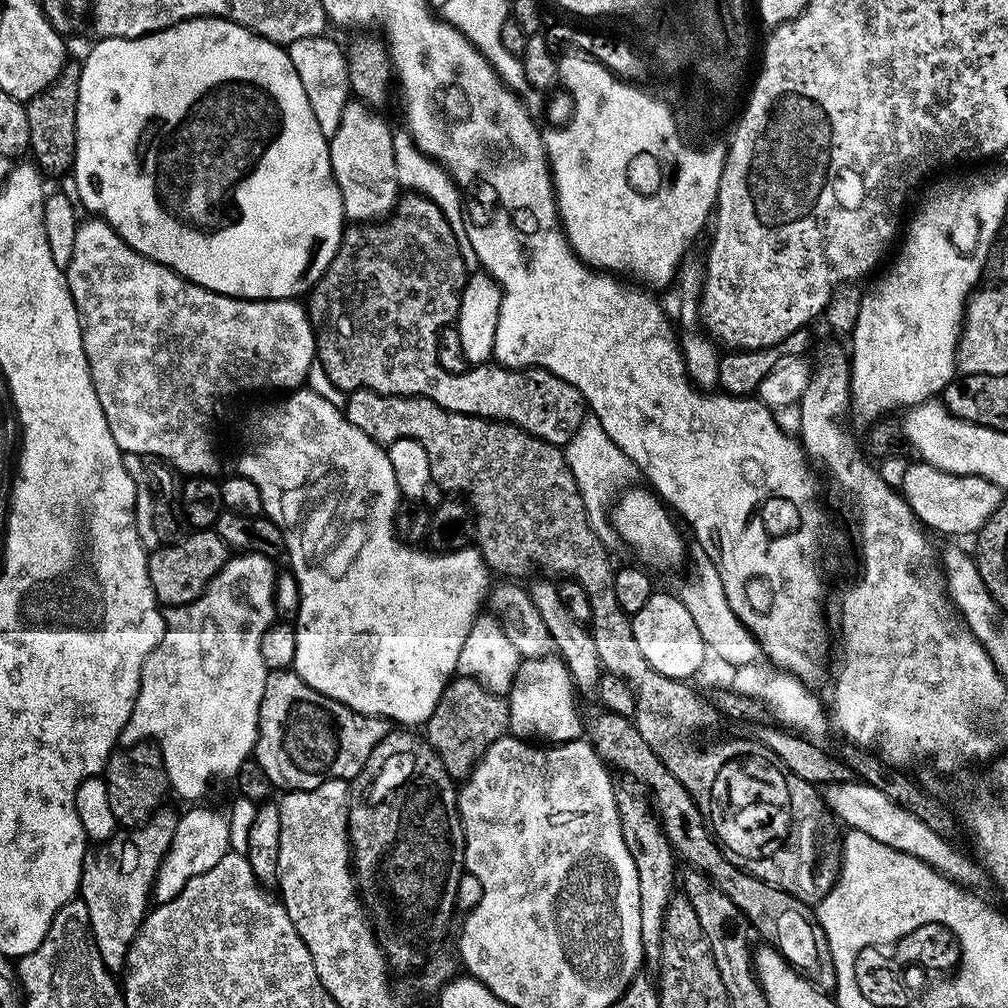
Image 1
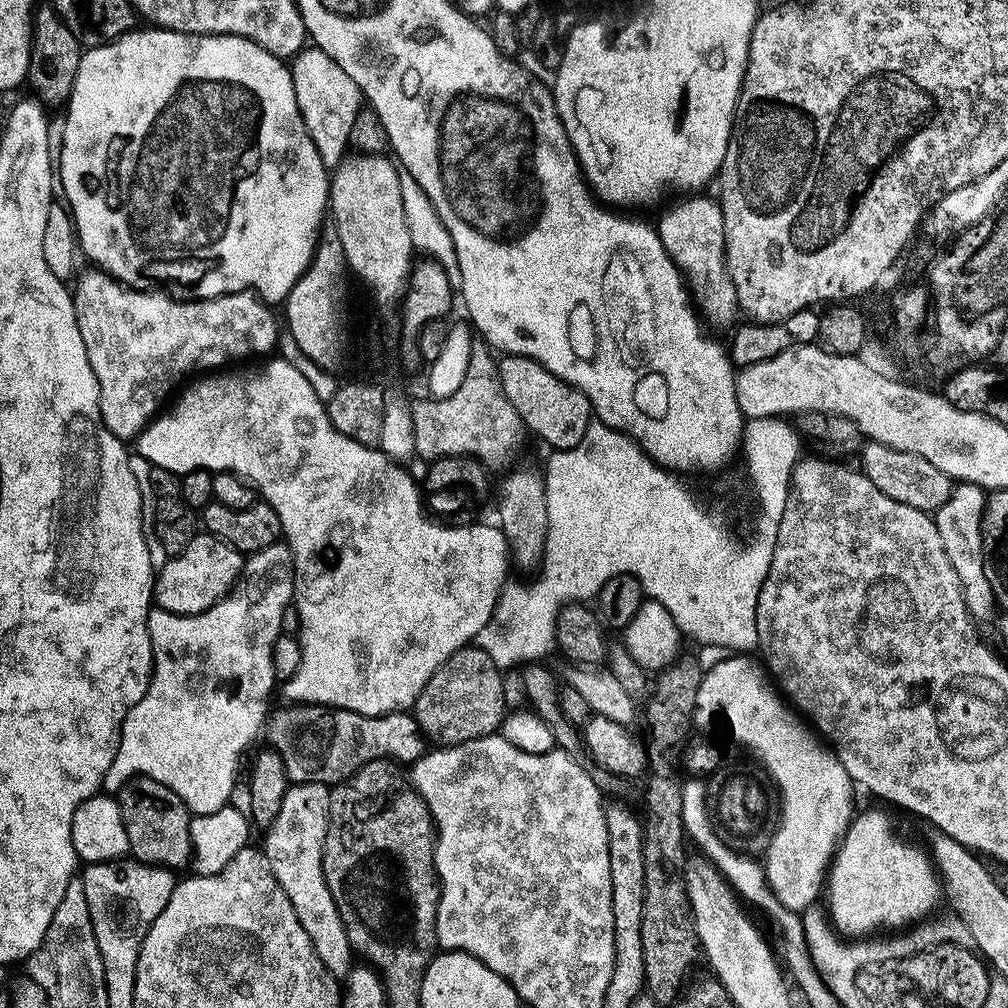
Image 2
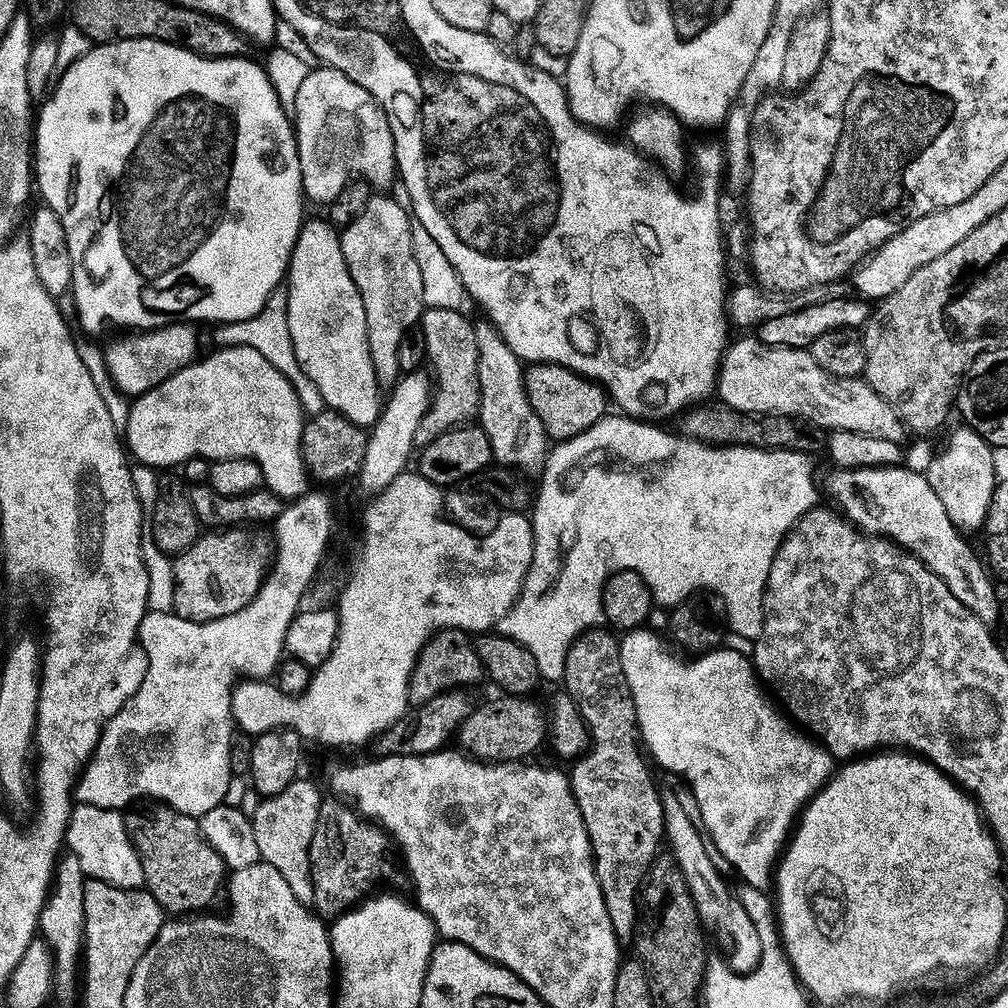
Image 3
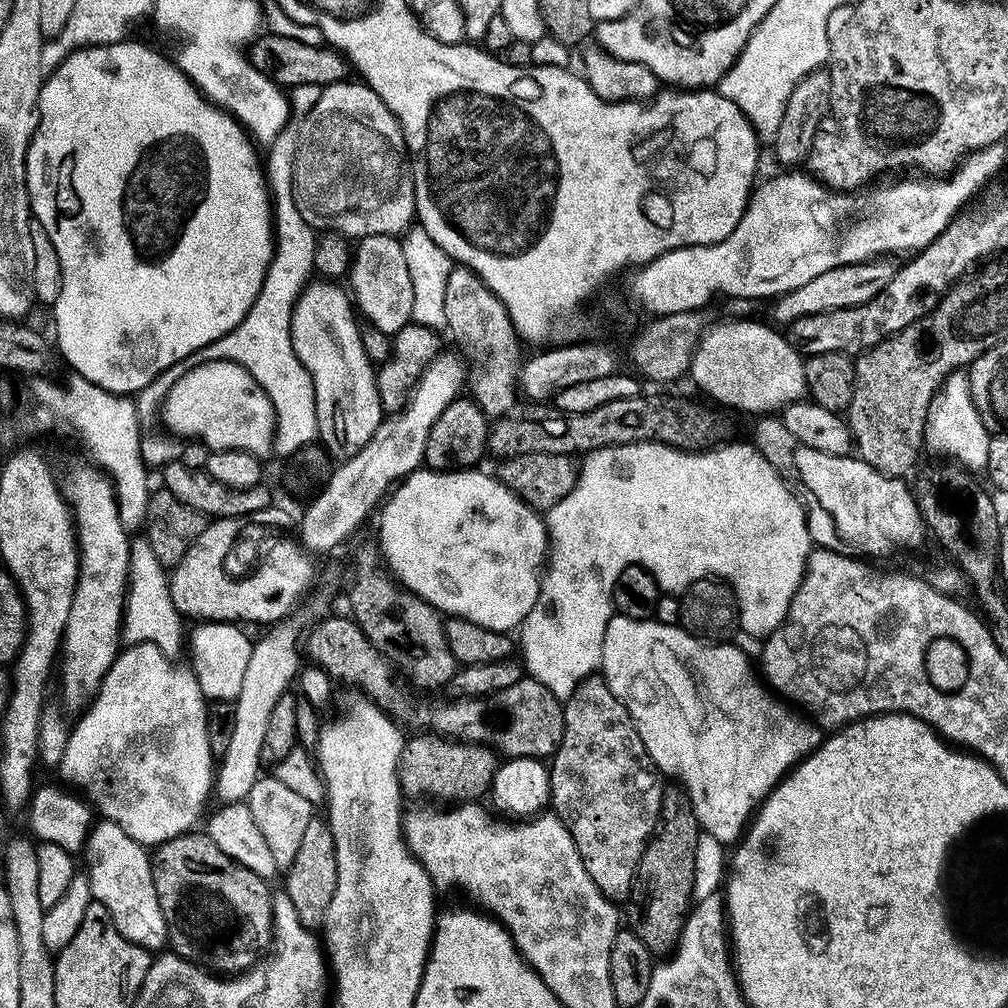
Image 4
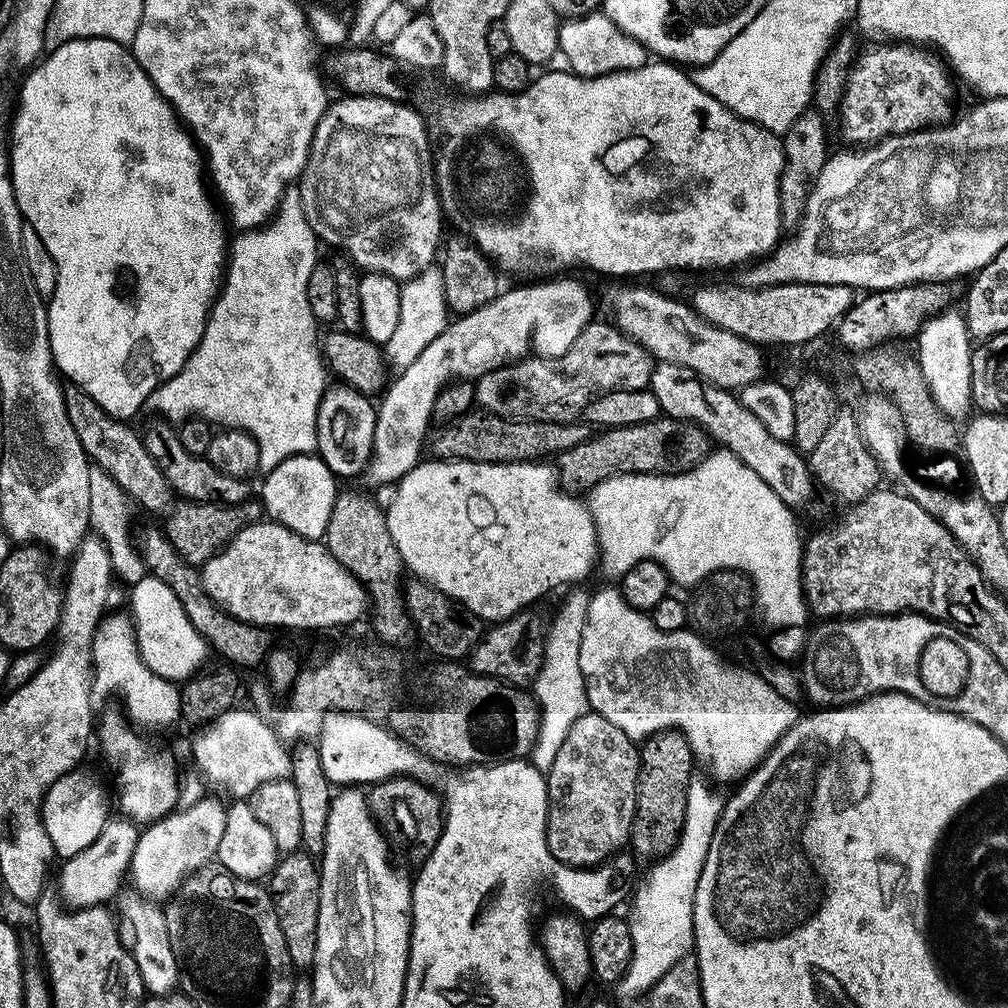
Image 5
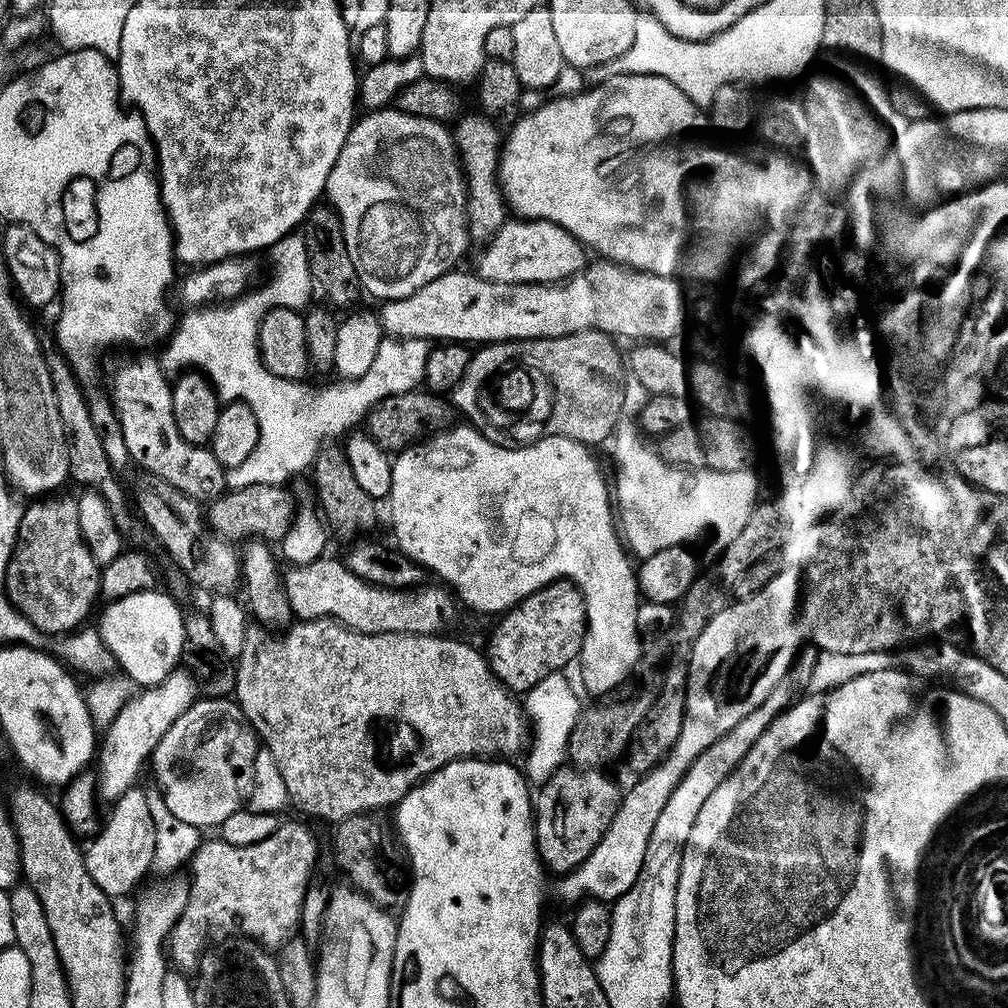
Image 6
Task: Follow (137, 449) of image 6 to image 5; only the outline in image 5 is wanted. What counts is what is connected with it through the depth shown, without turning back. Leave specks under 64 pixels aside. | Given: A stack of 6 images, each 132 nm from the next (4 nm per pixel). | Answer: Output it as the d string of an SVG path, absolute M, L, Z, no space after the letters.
M156 420L148 429L143 429L142 439L150 458L158 462L158 466L166 474L168 485L177 497L196 500L200 504L243 504L249 499L248 480L222 474L222 470L215 468L205 457L186 454L186 450L182 450L179 431L173 425L171 428L166 421Z

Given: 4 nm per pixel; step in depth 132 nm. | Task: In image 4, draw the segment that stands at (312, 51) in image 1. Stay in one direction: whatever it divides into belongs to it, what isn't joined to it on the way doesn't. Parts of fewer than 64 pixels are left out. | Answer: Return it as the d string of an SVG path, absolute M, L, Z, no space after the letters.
M345 82L343 84L332 84L329 88L320 90L318 102L299 121L300 133L298 134L298 146L294 158L294 186L296 187L296 201L302 218L314 229L324 232L339 232L345 238L363 238L366 236L394 236L401 234L413 227L416 220L416 199L414 198L414 182L412 181L412 170L410 167L410 153L404 146L404 135L400 129L400 121L394 118L394 114L382 102L382 98L374 89L363 82Z

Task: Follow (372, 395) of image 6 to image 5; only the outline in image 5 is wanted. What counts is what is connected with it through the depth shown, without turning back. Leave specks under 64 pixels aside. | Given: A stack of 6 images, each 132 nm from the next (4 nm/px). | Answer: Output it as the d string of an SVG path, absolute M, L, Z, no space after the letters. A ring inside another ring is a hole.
M296 190L284 193L267 224L241 231L237 236L240 237L233 244L231 241L226 271L198 346L174 378L153 390L150 400L153 405L201 404L208 408L209 417L238 422L239 428L258 442L260 472L265 474L292 455L316 452L316 415L324 389L330 384L325 359L316 341L318 321L310 312L306 298L311 271L318 265L318 241L302 214L300 193ZM439 267L422 269L417 276L403 281L400 286L400 309L398 310L398 330L388 339L386 345L386 360L393 369L399 370L410 366L438 334L450 322L450 309L446 302L446 286L442 282Z

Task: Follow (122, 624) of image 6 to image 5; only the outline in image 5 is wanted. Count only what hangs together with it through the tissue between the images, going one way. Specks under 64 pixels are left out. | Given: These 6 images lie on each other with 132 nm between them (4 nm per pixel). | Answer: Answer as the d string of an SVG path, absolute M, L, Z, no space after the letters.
M146 575L138 583L131 585L130 592L132 592L130 617L136 627L138 650L141 658L147 661L149 669L157 672L162 678L175 682L184 682L189 677L195 676L200 668L199 664L210 656L210 649L208 643L198 634L198 630L190 626L190 618L186 618L186 610L182 610L182 602L174 598L170 586L166 586L166 582L158 582L158 578Z

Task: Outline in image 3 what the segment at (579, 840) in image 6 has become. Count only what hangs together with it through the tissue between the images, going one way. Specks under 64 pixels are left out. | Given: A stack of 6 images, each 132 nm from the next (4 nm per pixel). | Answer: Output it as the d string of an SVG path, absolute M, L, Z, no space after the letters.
M597 626L573 639L564 659L562 688L572 697L580 717L588 727L588 746L573 763L577 764L570 768L572 793L588 831L592 847L592 869L596 871L598 886L602 890L602 902L606 902L606 914L610 914L610 926L614 926L614 934L621 945L628 946L633 943L638 913L642 908L640 889L658 854L656 847L662 844L665 835L661 789L656 788L656 780L652 777L653 765L637 736L636 707L632 701L630 686L622 674L620 642L611 634L613 635L607 627Z

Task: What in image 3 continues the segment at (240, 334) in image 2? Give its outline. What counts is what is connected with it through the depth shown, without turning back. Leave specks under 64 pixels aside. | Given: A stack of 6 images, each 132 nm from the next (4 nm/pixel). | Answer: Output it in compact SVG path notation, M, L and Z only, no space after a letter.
M188 322L168 324L165 328L140 330L135 334L125 335L128 336L125 340L116 340L112 345L107 345L103 349L105 364L117 390L128 398L141 396L173 376L180 368L192 363L198 356L195 331L197 329Z

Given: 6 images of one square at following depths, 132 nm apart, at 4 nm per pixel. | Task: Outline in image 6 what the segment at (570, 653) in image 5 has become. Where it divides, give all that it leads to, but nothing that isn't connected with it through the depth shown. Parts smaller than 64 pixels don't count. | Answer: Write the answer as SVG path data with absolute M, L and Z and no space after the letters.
M552 672L535 684L522 700L522 707L530 721L530 747L523 757L522 772L532 786L545 784L565 763L570 734L582 711L582 703L568 685L566 677L564 672Z

